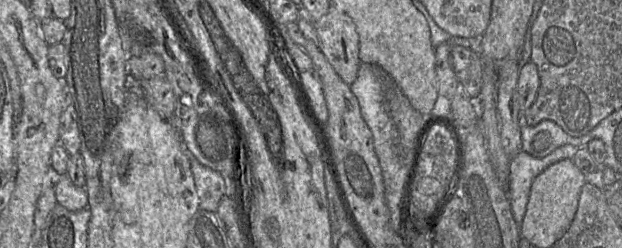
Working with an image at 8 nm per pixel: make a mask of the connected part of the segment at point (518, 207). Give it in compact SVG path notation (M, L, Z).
M566 144L543 158L533 157L524 151L511 157L508 197L519 232L534 179L551 165L563 159L572 159L578 149L576 146Z

